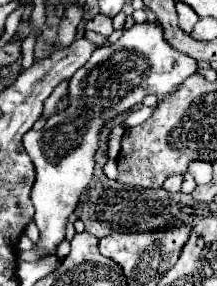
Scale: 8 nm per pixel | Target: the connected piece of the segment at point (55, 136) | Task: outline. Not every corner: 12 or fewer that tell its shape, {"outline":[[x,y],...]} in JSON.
{"outline":[[135,24],[69,80],[69,106],[23,146],[53,254],[107,122],[165,96],[197,62]]}

